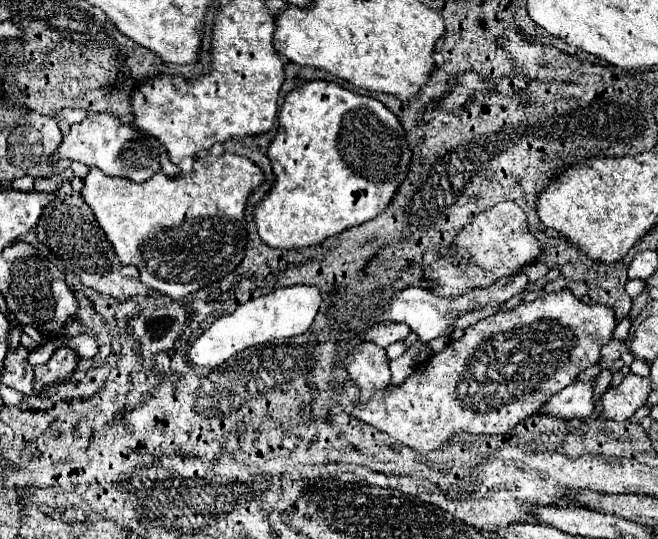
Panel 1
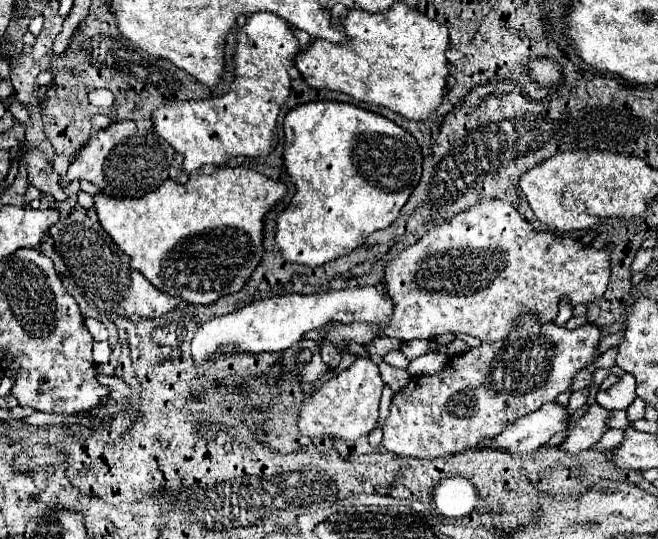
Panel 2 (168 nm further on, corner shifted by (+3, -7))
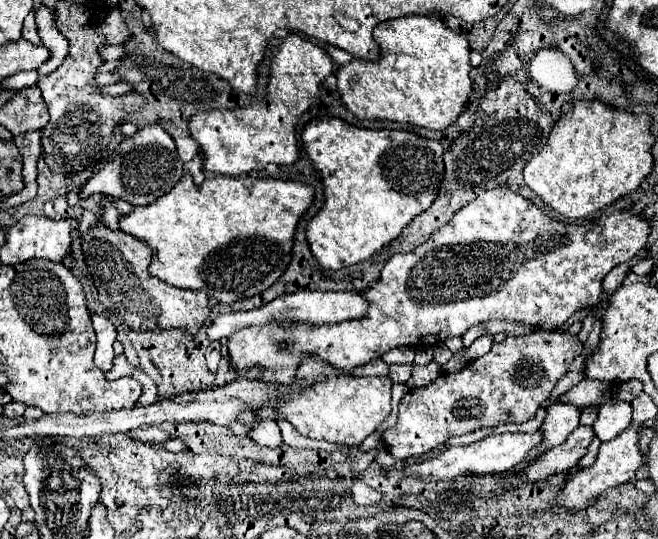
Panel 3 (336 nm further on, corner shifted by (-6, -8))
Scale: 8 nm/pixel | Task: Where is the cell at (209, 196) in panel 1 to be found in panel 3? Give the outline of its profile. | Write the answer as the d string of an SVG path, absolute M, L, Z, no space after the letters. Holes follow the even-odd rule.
M184 174L182 180L154 204L136 206L132 214L122 216L120 228L126 234L132 234L140 240L146 240L156 254L156 262L150 264L150 274L164 280L166 284L188 288L188 290L206 290L208 296L216 302L232 304L240 298L250 298L266 288L270 288L286 270L292 260L292 242L296 226L302 214L314 202L314 188L302 182L292 180L274 180L274 178L244 178L216 176L204 180L202 186L196 186L190 174Z

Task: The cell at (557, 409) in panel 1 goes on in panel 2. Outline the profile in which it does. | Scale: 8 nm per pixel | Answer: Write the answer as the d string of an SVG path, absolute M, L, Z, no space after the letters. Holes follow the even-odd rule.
M545 403L545 407L539 407L537 411L517 419L503 433L493 439L481 441L477 447L505 449L509 453L529 453L549 443L555 433L569 427L569 417L571 415L565 405Z

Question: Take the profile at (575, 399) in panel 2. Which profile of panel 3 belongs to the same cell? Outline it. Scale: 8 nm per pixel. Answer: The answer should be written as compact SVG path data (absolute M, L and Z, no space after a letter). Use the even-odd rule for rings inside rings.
M552 404L546 412L546 418L542 422L542 444L538 444L538 448L532 448L530 454L526 456L526 460L534 460L536 456L540 456L542 452L560 446L576 428L578 428L578 420L580 420L580 408L576 406L568 406L568 404Z

